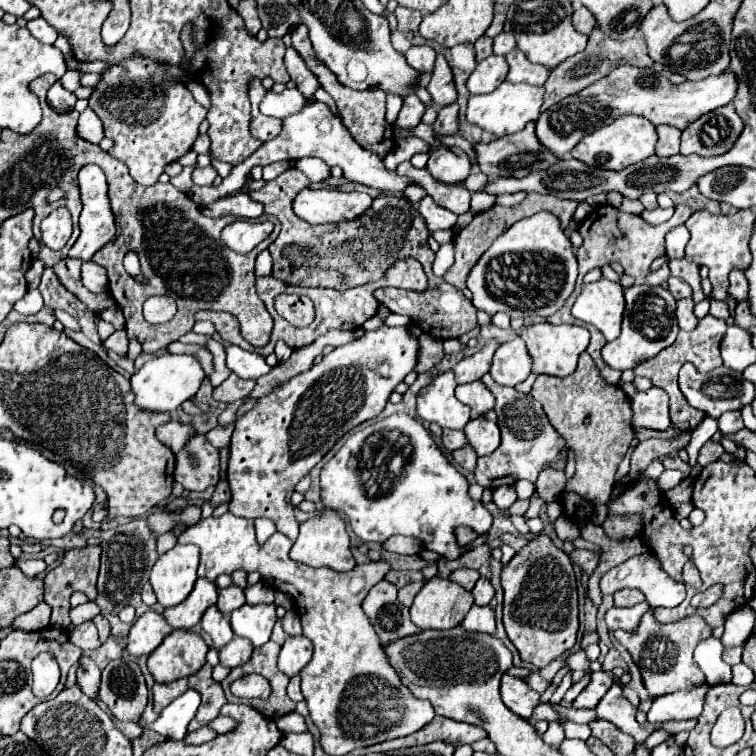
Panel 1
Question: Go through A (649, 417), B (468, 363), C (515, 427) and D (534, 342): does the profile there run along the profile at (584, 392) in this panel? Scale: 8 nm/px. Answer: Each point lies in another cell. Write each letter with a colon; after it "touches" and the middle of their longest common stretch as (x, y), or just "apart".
A: touches (632, 413)
B: apart
C: touches (548, 420)
D: touches (565, 376)

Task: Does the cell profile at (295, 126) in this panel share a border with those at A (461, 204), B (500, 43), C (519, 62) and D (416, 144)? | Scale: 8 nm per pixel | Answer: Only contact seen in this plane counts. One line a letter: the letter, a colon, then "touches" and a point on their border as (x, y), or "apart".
A: touches (404, 176)
B: apart
C: apart
D: touches (386, 167)

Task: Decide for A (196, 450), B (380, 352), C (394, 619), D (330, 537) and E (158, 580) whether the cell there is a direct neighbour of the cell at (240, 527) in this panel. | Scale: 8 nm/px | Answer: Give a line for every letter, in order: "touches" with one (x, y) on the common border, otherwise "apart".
A: apart
B: touches (285, 536)
C: touches (368, 617)
D: touches (313, 566)
E: touches (199, 554)

